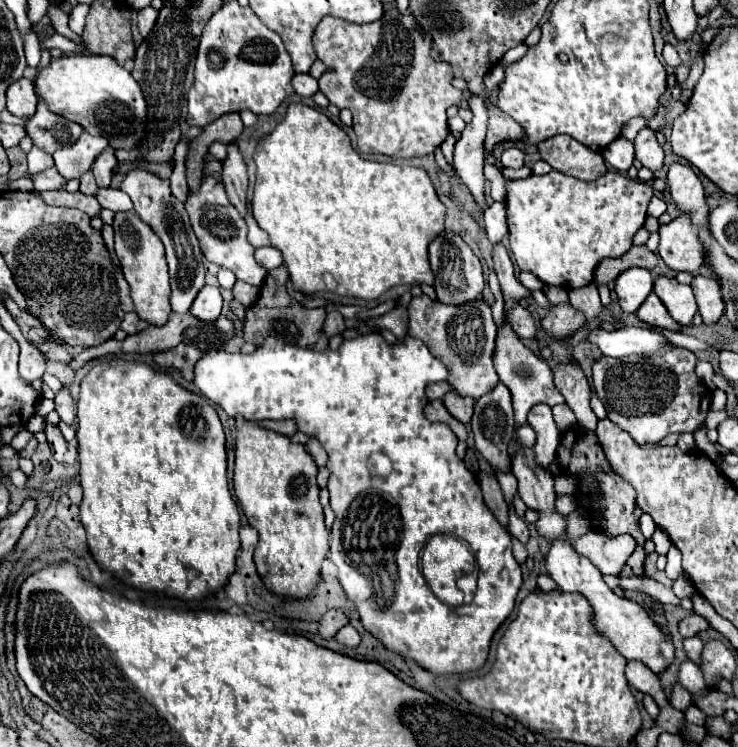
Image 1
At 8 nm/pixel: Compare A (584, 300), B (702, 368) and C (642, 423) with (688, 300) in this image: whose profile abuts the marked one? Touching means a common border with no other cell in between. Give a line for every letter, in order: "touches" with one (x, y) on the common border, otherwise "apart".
A: apart
B: apart
C: apart

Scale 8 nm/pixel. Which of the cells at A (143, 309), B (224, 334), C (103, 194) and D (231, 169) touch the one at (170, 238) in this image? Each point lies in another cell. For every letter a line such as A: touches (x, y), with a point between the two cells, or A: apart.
A: touches (164, 253)
B: touches (180, 312)
C: touches (128, 197)
D: apart

